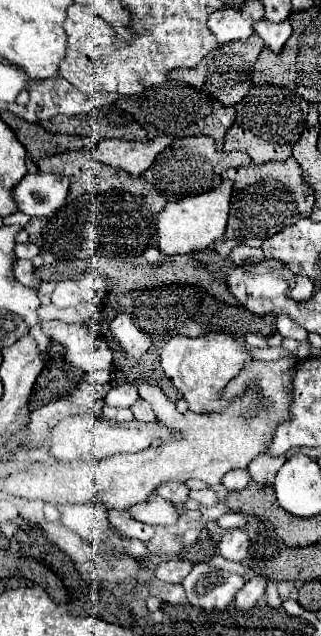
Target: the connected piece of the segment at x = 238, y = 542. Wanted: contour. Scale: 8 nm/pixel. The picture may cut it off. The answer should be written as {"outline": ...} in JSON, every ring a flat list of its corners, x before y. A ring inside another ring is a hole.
{"outline":[[229,530,219,542,219,552,223,558,233,562,243,562,249,548,249,536,243,530]]}

